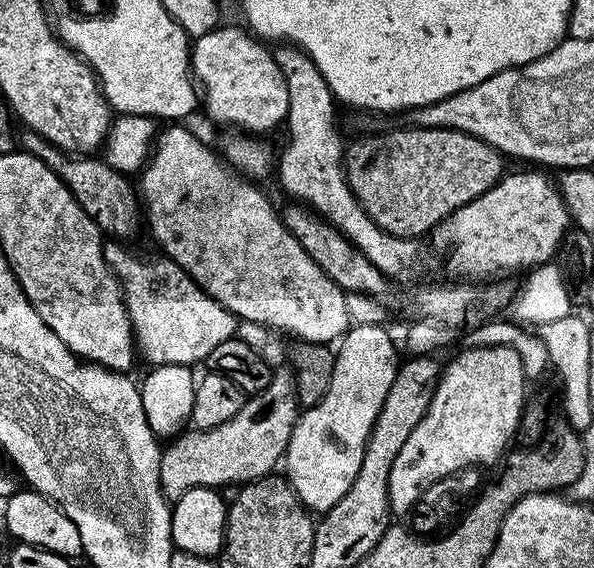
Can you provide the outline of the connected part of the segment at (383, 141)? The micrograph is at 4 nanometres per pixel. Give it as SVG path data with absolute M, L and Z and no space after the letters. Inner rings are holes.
M406 126L396 131L383 131L380 135L367 135L356 143L348 142L343 153L343 169L357 201L382 231L398 239L415 239L434 231L442 219L447 219L454 211L494 187L505 174L505 159L484 139L464 131L444 127Z

